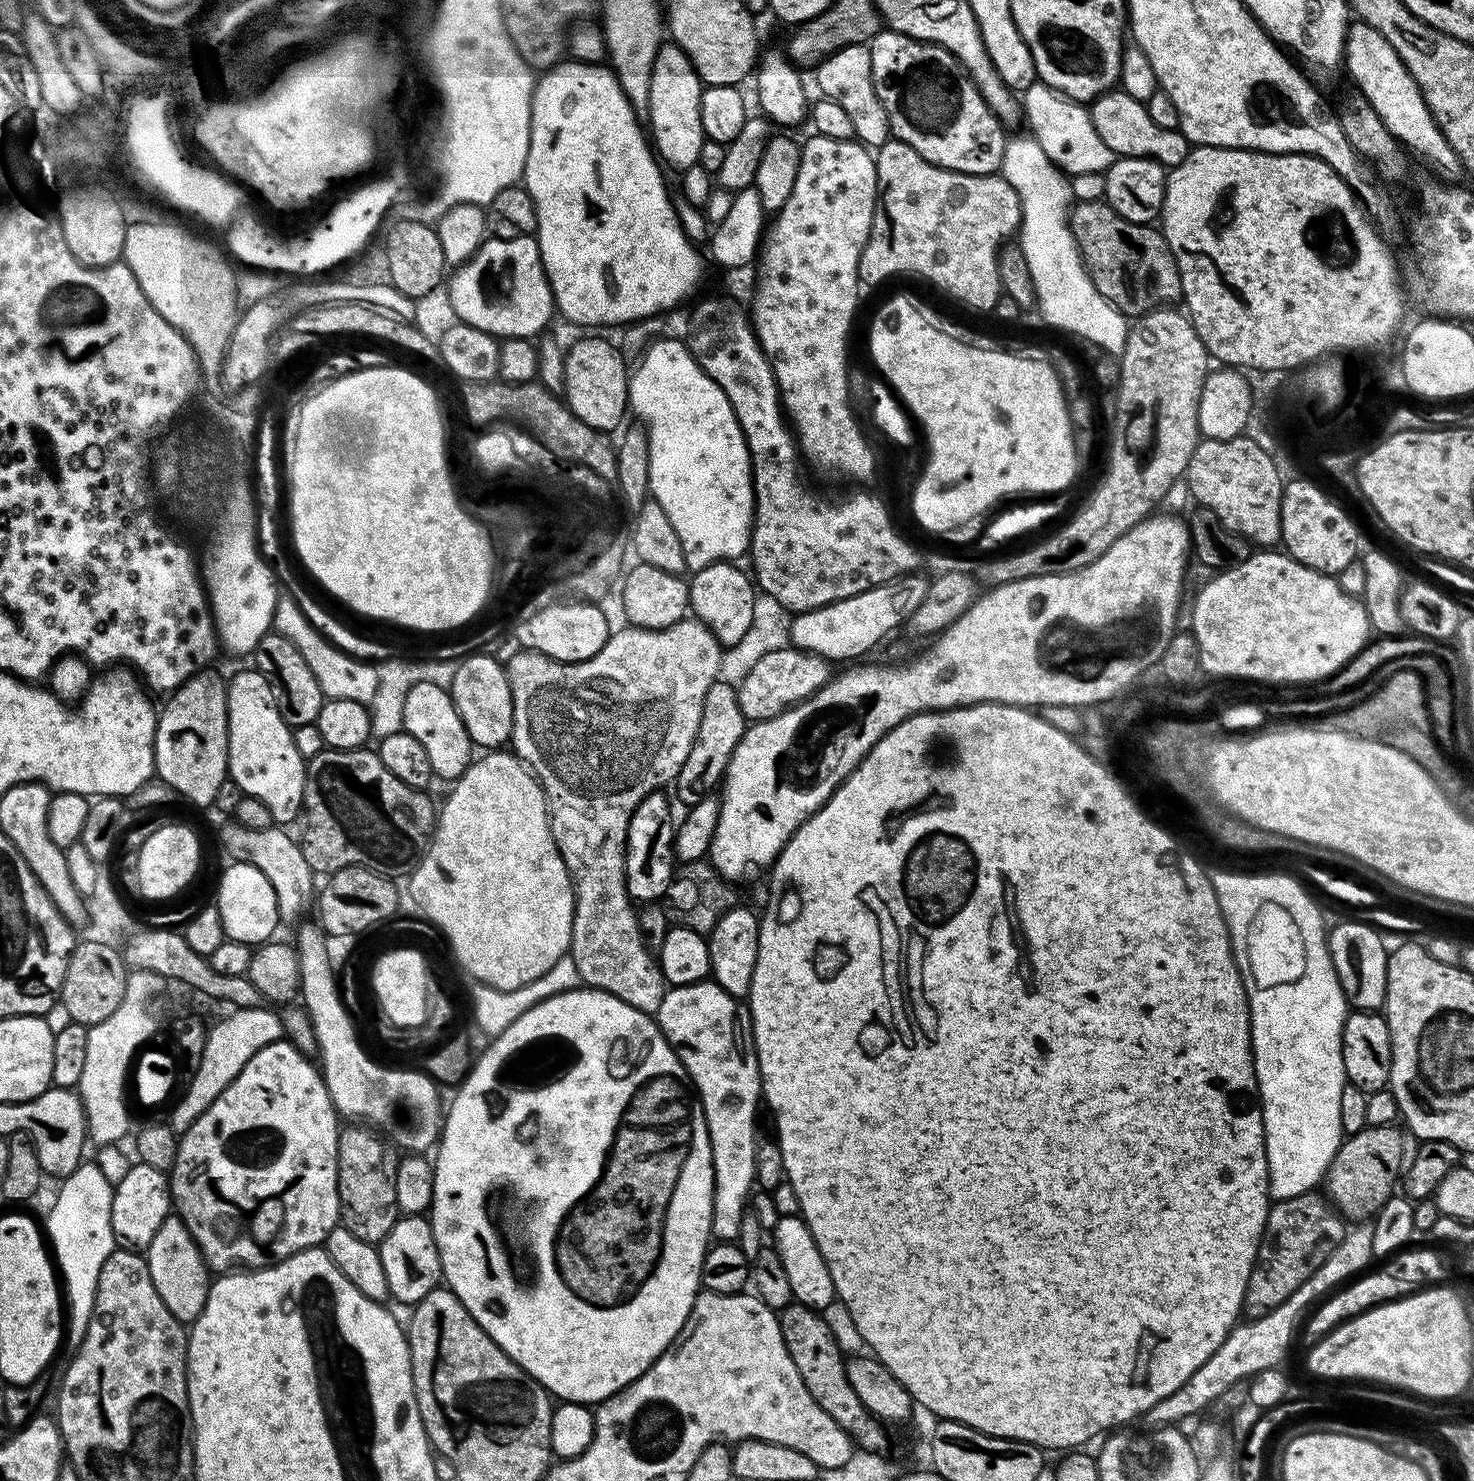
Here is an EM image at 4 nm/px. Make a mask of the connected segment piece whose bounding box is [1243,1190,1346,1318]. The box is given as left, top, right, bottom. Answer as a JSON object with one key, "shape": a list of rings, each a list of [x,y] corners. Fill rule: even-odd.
{"shape":[[[1313,1190],[1294,1198],[1277,1200],[1269,1207],[1264,1239],[1260,1242],[1256,1265],[1252,1267],[1244,1295],[1243,1311],[1249,1317],[1265,1316],[1286,1302],[1286,1298],[1290,1298],[1290,1294],[1294,1294],[1294,1290],[1298,1290],[1298,1286],[1302,1286],[1302,1282],[1306,1282],[1306,1278],[1310,1278],[1310,1274],[1314,1274],[1314,1270],[1326,1262],[1334,1246],[1342,1242],[1346,1231],[1345,1221],[1318,1193]]]}

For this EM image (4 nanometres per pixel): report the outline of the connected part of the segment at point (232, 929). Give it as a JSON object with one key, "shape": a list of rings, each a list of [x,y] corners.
{"shape":[[[232,862],[232,865],[221,874],[214,907],[222,918],[227,939],[237,940],[249,946],[259,946],[277,935],[276,924],[279,925],[281,919],[274,886],[270,886],[266,874],[262,874],[262,870],[253,864]]]}

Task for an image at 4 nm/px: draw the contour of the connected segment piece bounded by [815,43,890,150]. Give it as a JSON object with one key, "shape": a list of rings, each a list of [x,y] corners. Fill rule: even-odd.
{"shape":[[[867,43],[848,44],[819,61],[816,72],[816,84],[829,100],[838,102],[846,114],[850,114],[850,122],[854,122],[855,139],[859,143],[875,150],[887,140],[890,134],[888,115],[878,98],[870,78],[870,47]]]}

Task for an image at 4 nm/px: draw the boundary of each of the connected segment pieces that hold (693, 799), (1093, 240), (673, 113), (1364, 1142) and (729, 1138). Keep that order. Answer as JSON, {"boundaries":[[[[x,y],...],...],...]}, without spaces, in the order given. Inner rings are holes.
{"boundaries":[[[[723,682],[712,684],[706,690],[706,696],[702,702],[696,740],[690,746],[690,754],[677,772],[674,781],[674,787],[676,787],[676,792],[680,795],[680,800],[684,806],[698,804],[711,793],[708,791],[711,790],[715,778],[717,781],[721,770],[727,763],[728,755],[731,755],[732,748],[740,740],[745,727],[746,719],[742,710],[739,709],[733,685],[723,684]]],[[[1086,200],[1071,209],[1068,228],[1072,231],[1072,237],[1080,251],[1080,261],[1084,263],[1088,277],[1094,282],[1098,294],[1102,294],[1102,298],[1110,301],[1119,312],[1139,314],[1165,302],[1179,301],[1183,297],[1184,291],[1180,271],[1176,268],[1175,255],[1159,227],[1126,222],[1107,202]]],[[[675,42],[661,43],[652,62],[647,123],[652,124],[650,140],[655,155],[675,170],[682,170],[700,159],[702,142],[706,139],[700,117],[701,91],[702,81],[690,58]]],[[[1390,1124],[1377,1128],[1369,1126],[1358,1134],[1347,1137],[1339,1150],[1332,1154],[1332,1161],[1322,1184],[1323,1187],[1328,1187],[1327,1195],[1334,1204],[1336,1199],[1335,1207],[1345,1221],[1371,1221],[1381,1206],[1397,1191],[1398,1181],[1406,1164],[1405,1133],[1400,1133],[1398,1129],[1399,1127]]],[[[711,979],[699,980],[697,984],[677,984],[669,987],[662,998],[660,1009],[654,1019],[660,1026],[672,1049],[688,1071],[692,1087],[700,1097],[704,1108],[704,1121],[708,1127],[708,1137],[712,1143],[712,1173],[716,1186],[712,1189],[712,1236],[720,1242],[736,1242],[742,1218],[748,1207],[748,1195],[754,1189],[756,1171],[756,1107],[761,1107],[760,1067],[756,1057],[756,1046],[752,1038],[752,1022],[745,1009],[738,1005],[737,997],[726,994],[722,986]]]]}

